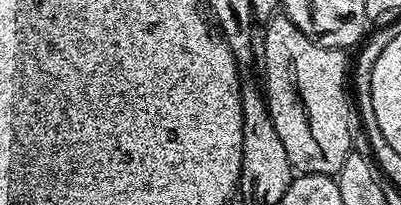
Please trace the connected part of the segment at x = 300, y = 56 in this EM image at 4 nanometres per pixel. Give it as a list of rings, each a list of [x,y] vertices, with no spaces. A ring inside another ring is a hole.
[[[285,16],[272,18],[264,30],[267,31],[261,34],[261,62],[263,58],[267,110],[271,113],[273,128],[277,128],[277,136],[281,136],[281,144],[285,144],[285,153],[292,167],[304,174],[338,175],[341,164],[345,164],[347,157],[353,153],[349,136],[353,102],[349,97],[349,86],[347,90],[347,58],[343,55],[346,53],[339,48],[317,45]]]

